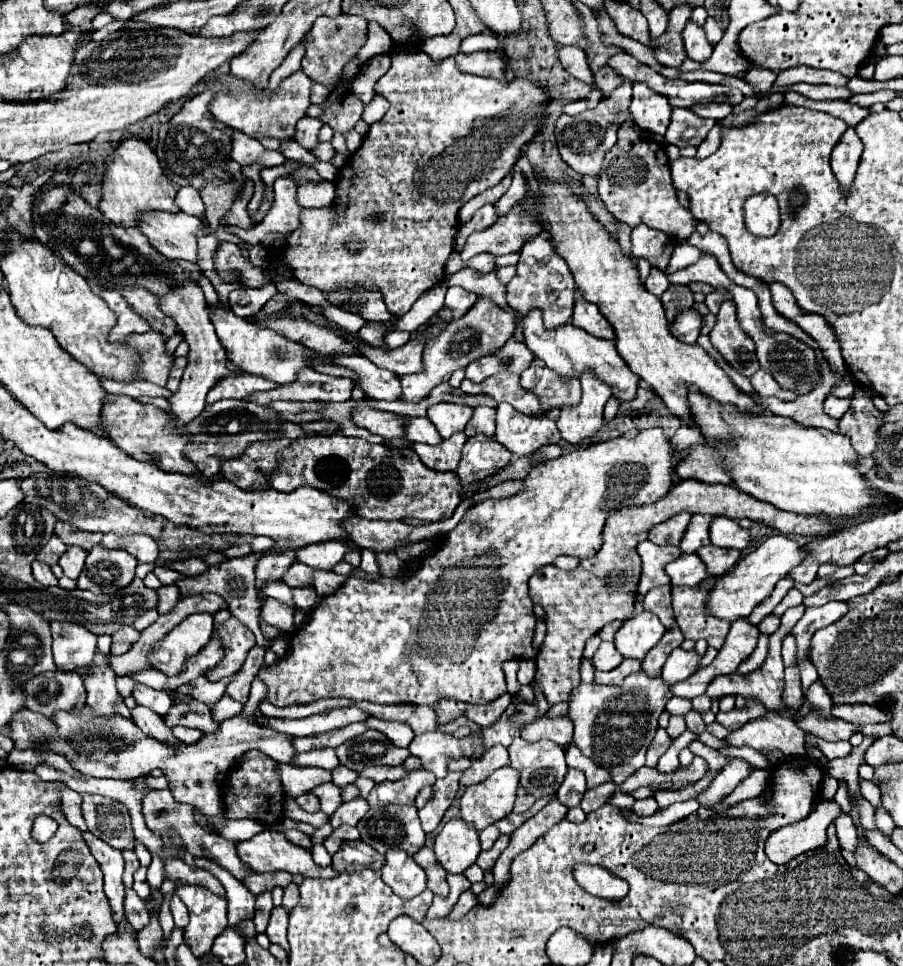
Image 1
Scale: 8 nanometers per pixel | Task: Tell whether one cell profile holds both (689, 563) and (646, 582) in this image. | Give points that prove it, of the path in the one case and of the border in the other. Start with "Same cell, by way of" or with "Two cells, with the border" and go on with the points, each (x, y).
Two cells, with the border (671, 584), (671, 578), (666, 574), (665, 567), (672, 560), (678, 558), (682, 552)

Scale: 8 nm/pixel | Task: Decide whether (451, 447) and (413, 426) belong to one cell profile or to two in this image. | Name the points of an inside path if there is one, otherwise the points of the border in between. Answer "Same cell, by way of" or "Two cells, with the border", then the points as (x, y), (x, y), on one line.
Two cells, with the border (412, 444), (421, 442), (429, 445), (435, 445), (435, 443), (440, 443), (443, 439)

